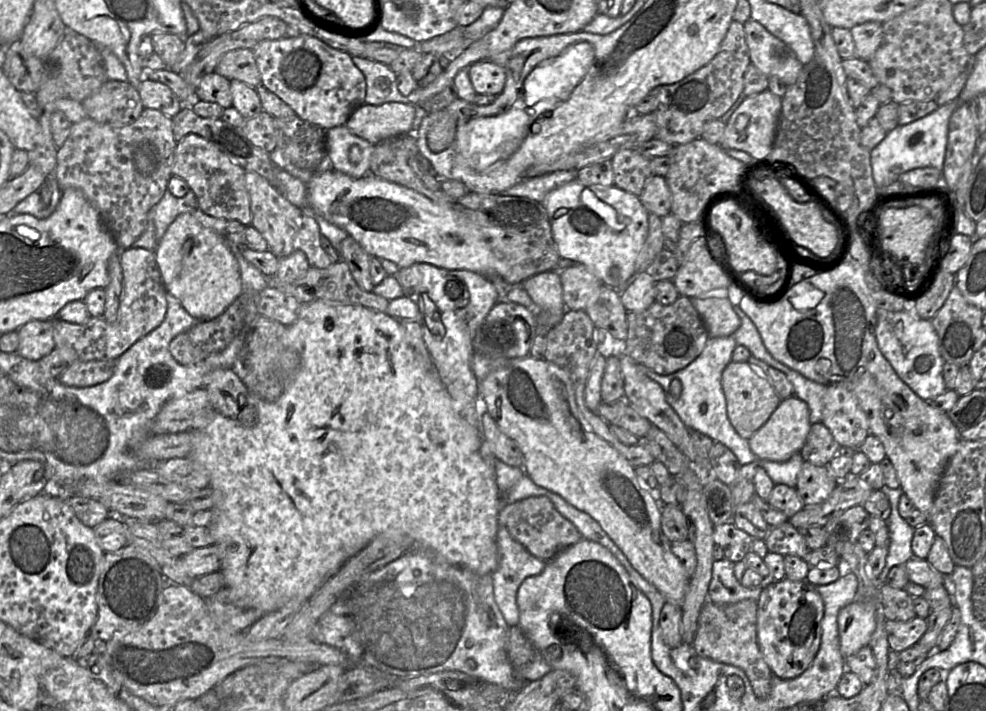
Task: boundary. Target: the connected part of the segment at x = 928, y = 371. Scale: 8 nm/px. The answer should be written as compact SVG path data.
M877 309L875 330L877 345L898 376L923 400L944 393L947 388L943 378L943 359L937 333L931 320L914 315L913 311L892 312Z

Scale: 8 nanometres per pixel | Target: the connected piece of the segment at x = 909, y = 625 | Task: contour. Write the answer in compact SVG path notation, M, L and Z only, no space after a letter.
M918 616L906 622L886 620L885 629L890 649L900 653L920 640L927 629L927 622Z

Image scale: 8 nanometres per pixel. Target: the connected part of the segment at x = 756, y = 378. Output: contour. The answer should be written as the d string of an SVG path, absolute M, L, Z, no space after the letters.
M731 361L722 373L721 383L726 398L728 418L736 432L742 438L749 440L767 422L782 399L769 379L748 362Z

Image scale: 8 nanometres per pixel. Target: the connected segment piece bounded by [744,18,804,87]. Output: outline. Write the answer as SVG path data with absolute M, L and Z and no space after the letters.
M750 18L744 23L744 30L750 63L767 77L777 77L787 87L794 84L804 65L792 49Z

